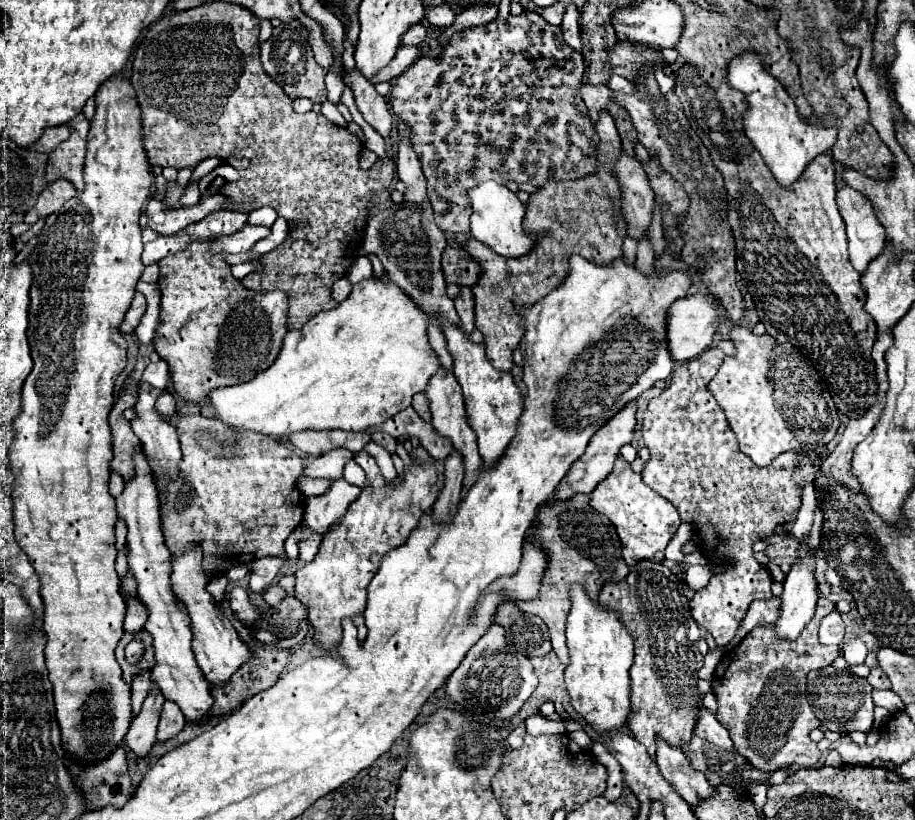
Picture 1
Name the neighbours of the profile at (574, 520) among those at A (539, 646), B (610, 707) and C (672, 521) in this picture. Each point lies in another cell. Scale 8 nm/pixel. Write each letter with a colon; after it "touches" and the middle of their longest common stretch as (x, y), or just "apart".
A: touches (541, 620)
B: touches (569, 613)
C: touches (613, 526)

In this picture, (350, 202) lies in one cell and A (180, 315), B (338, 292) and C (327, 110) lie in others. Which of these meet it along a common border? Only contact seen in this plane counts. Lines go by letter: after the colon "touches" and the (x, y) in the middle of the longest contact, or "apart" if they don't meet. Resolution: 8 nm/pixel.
A: touches (271, 290)
B: touches (331, 289)
C: touches (330, 121)

